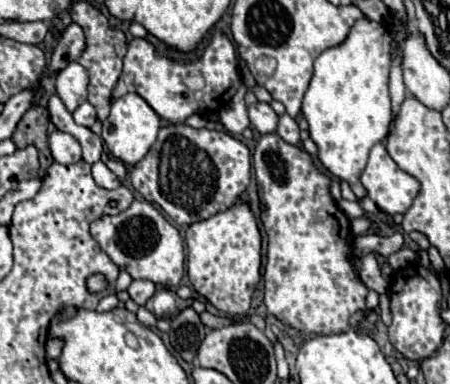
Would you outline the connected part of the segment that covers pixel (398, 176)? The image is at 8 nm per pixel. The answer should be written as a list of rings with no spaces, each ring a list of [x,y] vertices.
[[[383,143],[371,149],[361,183],[371,201],[387,215],[403,215],[419,193],[419,181],[395,165]]]

